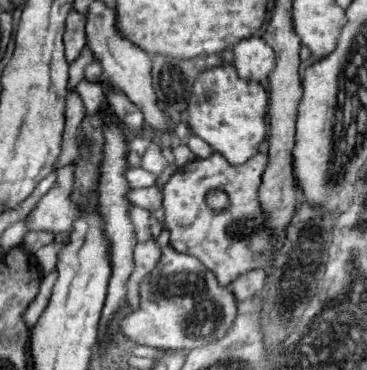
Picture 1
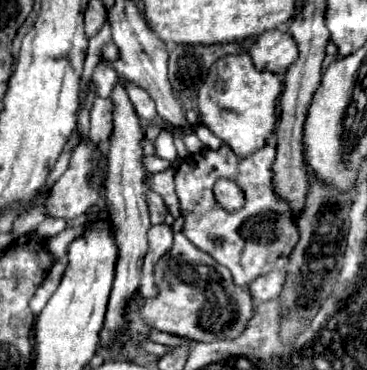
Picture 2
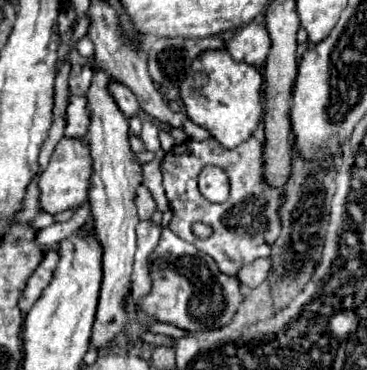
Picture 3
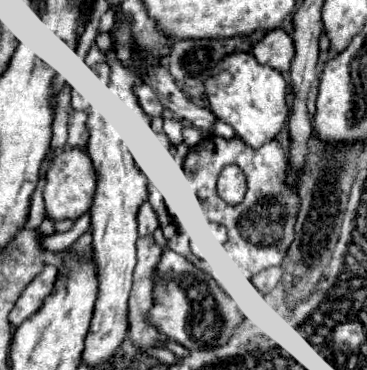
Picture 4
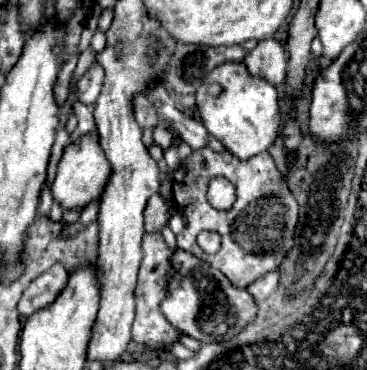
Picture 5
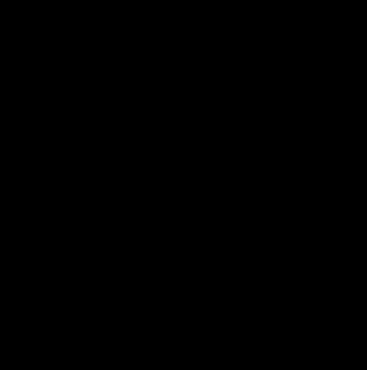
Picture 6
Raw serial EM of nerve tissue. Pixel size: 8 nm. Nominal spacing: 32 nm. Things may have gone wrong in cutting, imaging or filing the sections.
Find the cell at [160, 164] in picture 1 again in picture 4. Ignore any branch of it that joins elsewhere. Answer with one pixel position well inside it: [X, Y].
[173, 128]

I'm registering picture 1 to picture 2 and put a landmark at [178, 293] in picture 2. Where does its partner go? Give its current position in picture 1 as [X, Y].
[169, 306]

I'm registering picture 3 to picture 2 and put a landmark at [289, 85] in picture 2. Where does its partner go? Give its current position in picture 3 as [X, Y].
[268, 75]

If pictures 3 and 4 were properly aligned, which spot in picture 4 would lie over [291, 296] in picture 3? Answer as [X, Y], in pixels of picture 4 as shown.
[300, 304]

